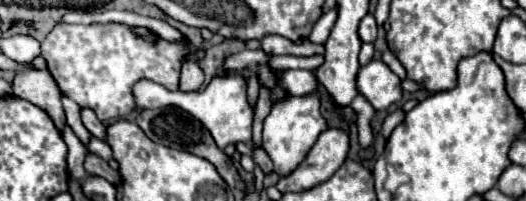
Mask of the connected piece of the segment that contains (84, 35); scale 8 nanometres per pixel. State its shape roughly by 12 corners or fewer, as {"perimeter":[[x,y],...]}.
{"perimeter":[[59,24],[41,56],[101,122],[137,108],[143,78],[177,90],[187,40],[127,24]]}

